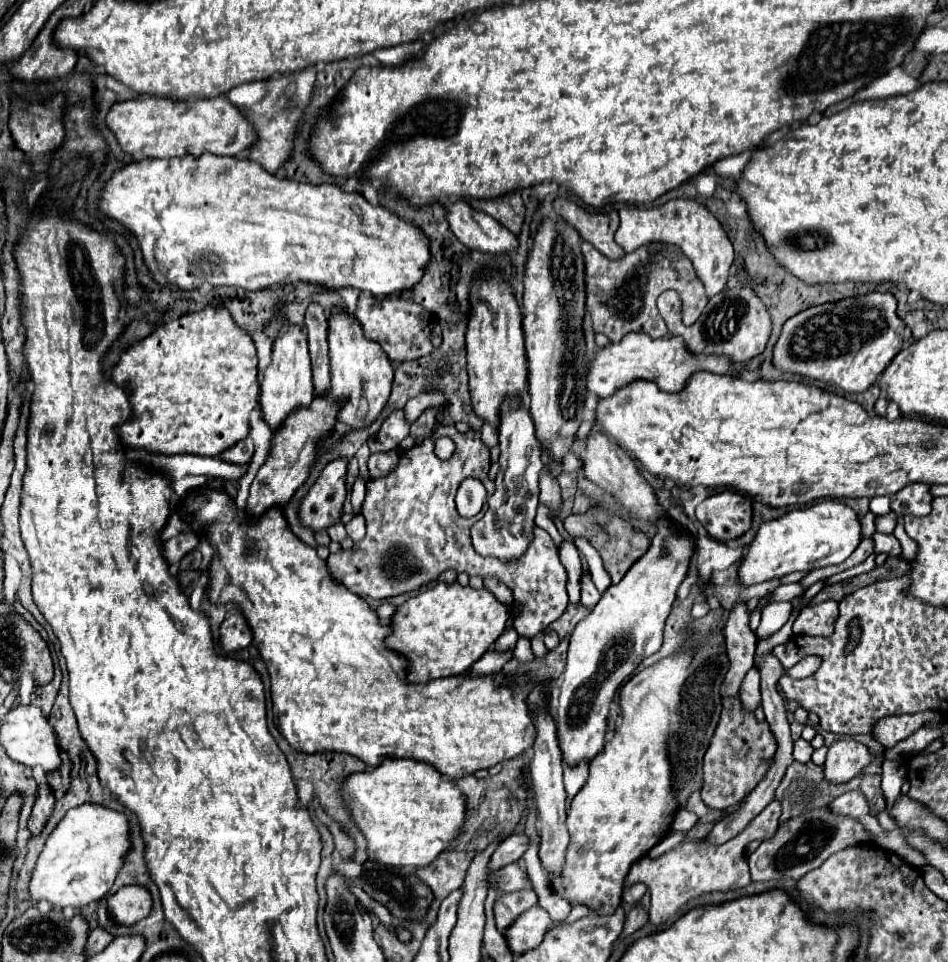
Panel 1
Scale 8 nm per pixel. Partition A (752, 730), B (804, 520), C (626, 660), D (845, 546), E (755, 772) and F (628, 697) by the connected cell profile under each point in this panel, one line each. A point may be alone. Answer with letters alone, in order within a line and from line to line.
A E
B D
C
F

